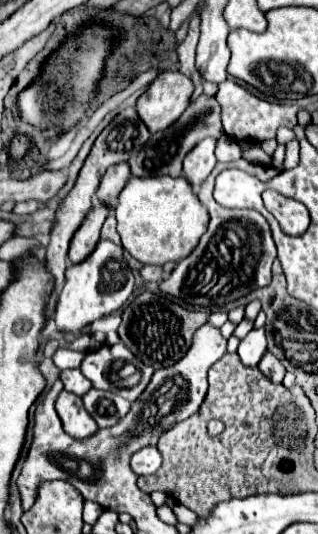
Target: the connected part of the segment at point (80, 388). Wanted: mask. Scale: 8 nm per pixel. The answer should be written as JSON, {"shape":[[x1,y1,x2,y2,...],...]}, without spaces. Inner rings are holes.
{"shape":[[66,369,60,373,60,381,64,385,66,391,74,393,74,395,84,395,92,385,88,383,88,379,82,375,80,369]]}

